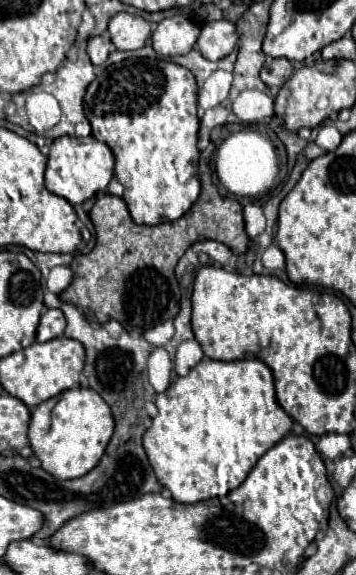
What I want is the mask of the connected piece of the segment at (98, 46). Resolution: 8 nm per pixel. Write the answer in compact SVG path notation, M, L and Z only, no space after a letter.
M100 34L100 36L94 36L88 40L88 56L92 60L92 64L102 64L106 62L108 54L114 50L112 46L112 40L108 34Z

